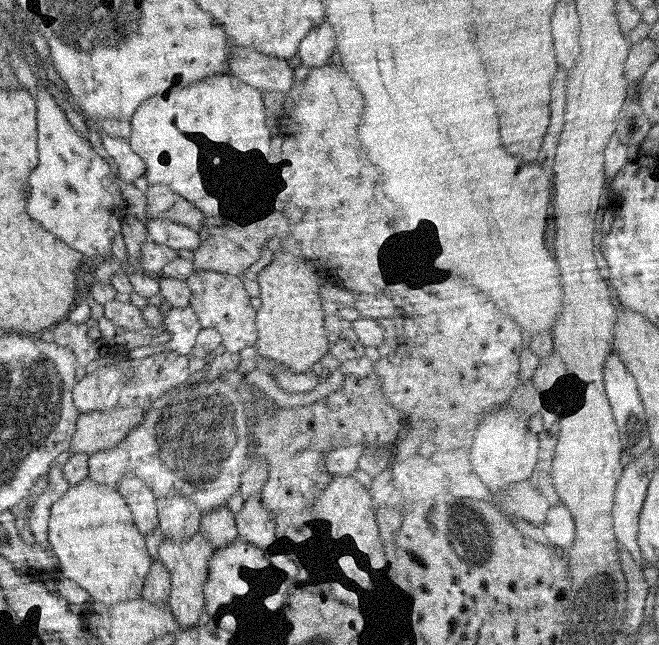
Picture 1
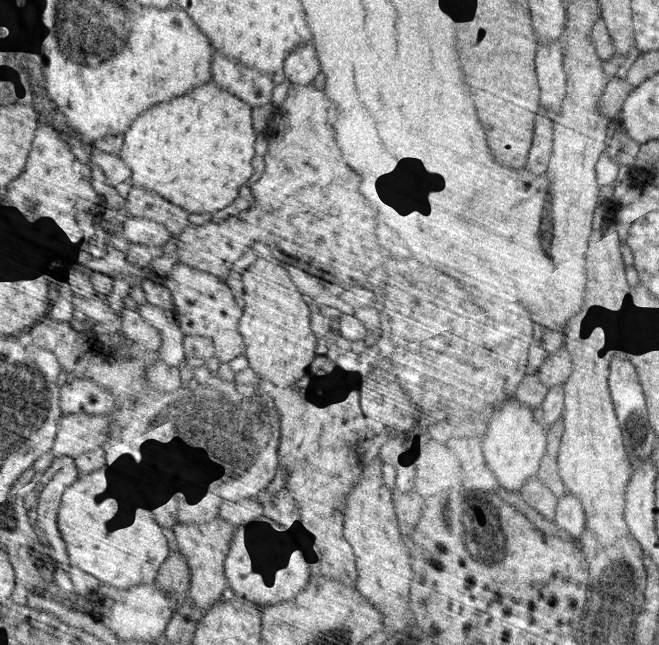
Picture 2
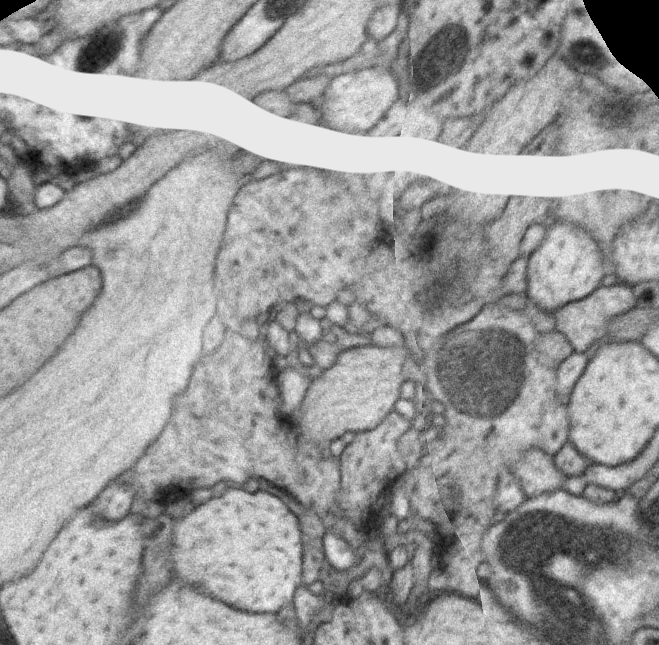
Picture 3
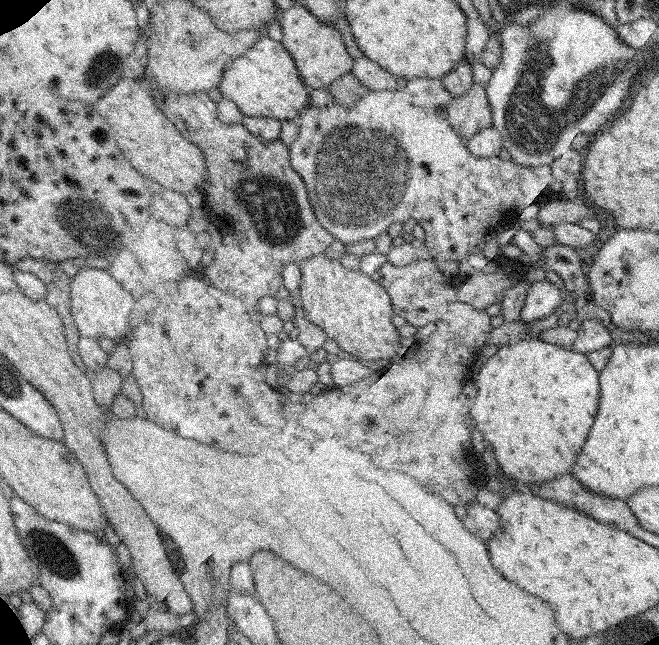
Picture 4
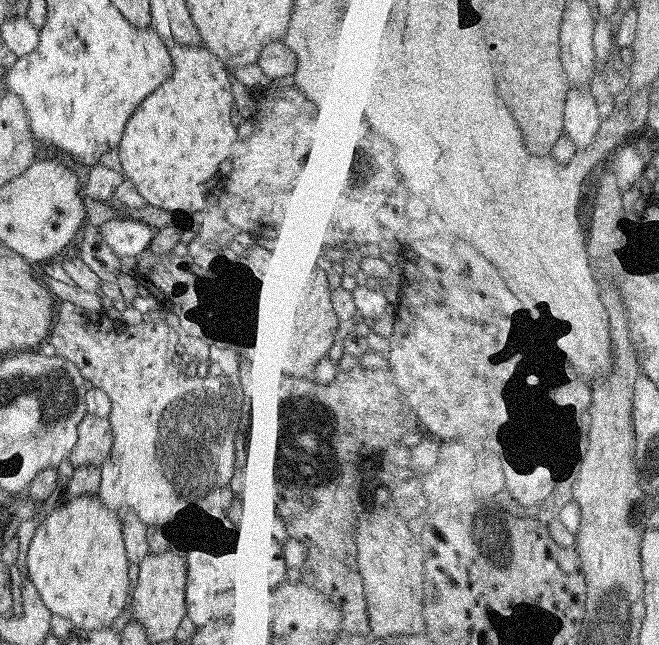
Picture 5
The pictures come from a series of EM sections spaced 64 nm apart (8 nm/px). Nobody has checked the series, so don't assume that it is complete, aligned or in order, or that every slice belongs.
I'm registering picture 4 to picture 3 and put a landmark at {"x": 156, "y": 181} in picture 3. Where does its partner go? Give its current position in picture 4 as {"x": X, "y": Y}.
{"x": 143, "y": 509}

